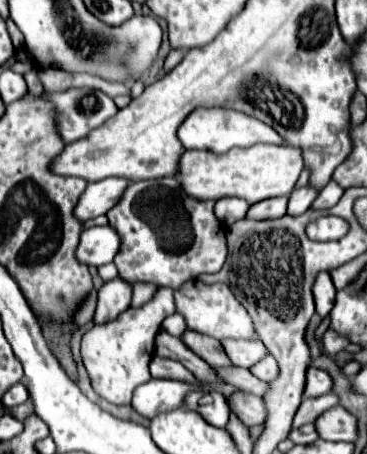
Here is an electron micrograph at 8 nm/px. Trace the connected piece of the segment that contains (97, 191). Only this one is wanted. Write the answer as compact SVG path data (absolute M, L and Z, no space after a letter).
M117 177L89 183L73 209L75 217L81 223L85 223L87 219L93 219L97 215L105 215L117 203L117 197L121 197L125 185L131 185L131 181L117 179Z

